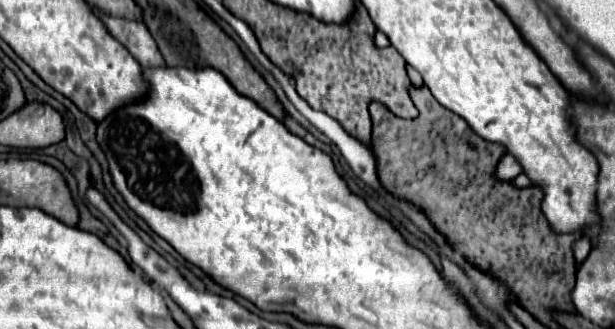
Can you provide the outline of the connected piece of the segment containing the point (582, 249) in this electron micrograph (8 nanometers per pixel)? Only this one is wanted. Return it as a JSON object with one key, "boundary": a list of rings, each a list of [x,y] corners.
{"boundary":[[[579,239],[579,241],[573,243],[573,255],[575,255],[577,265],[581,265],[581,263],[587,259],[589,251],[591,251],[591,243],[589,243],[589,239]]]}

